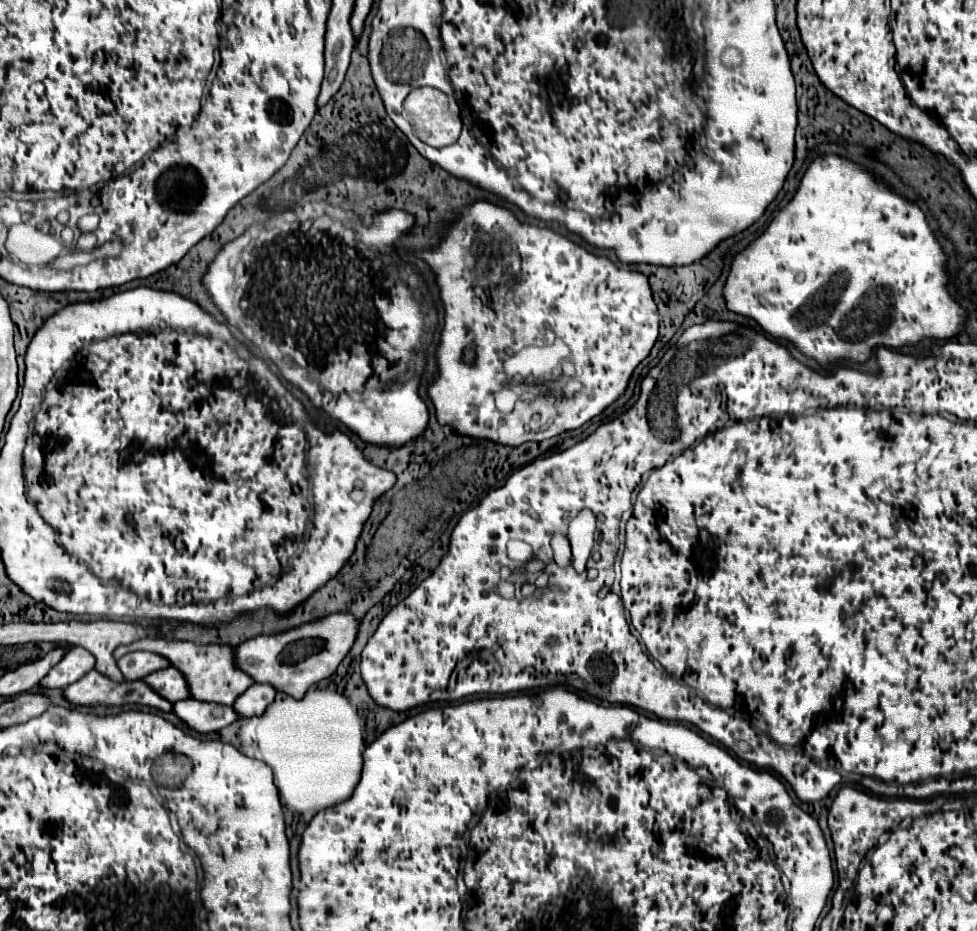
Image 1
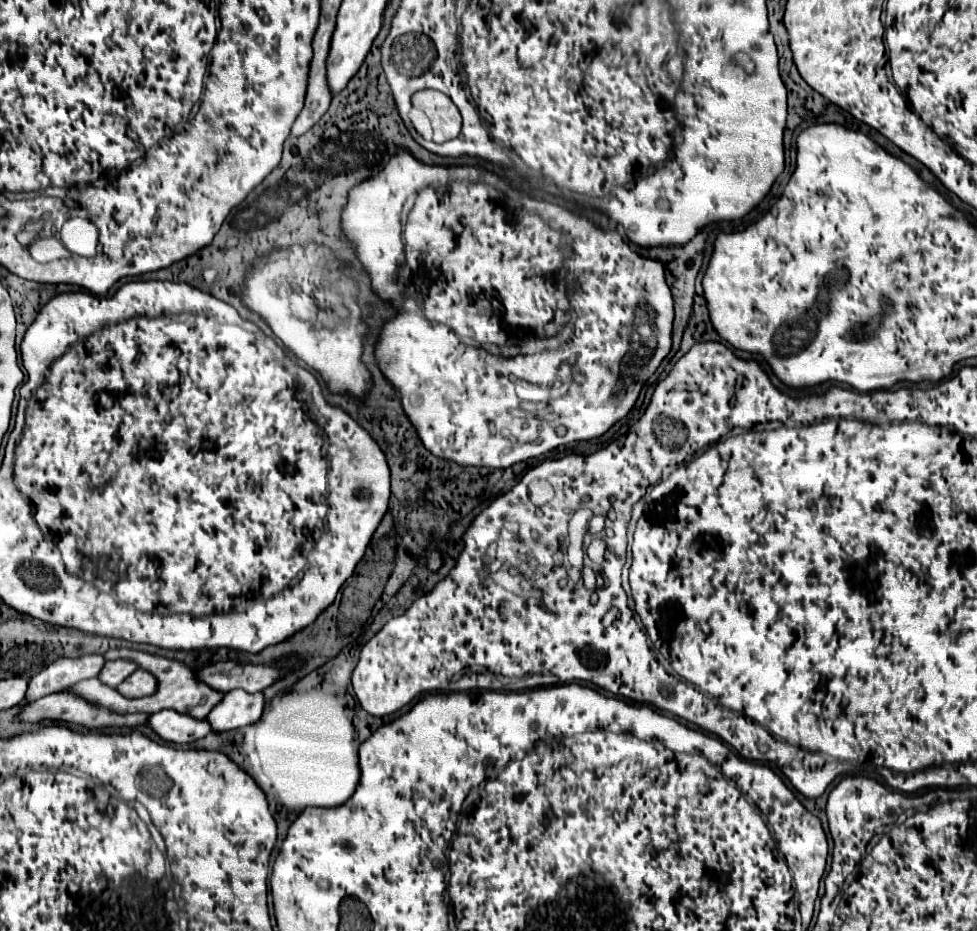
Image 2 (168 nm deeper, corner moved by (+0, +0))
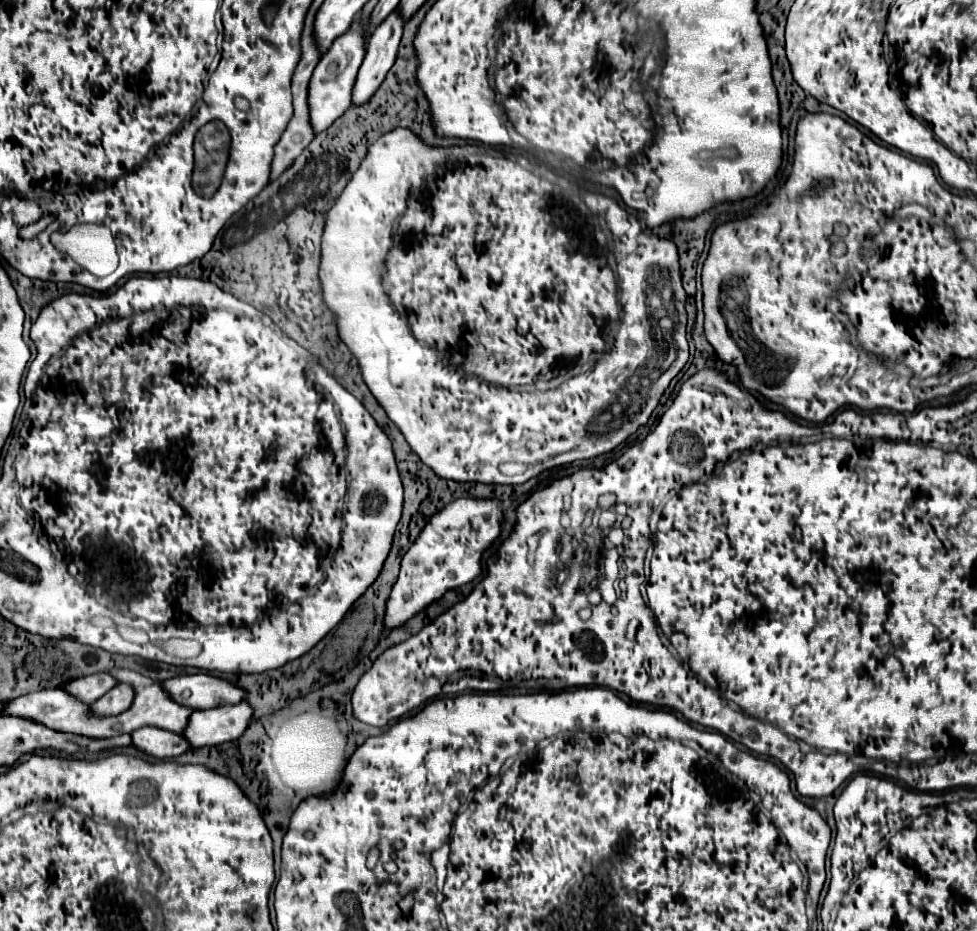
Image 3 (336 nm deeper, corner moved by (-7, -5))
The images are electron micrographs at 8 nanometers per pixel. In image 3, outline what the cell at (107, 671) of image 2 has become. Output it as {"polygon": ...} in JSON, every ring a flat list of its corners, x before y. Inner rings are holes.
{"polygon":[[102,672,102,674,94,674,94,676,84,676,84,678,78,678,78,680,70,680,68,684,62,686,62,690,68,692,70,696,78,698,84,704,92,704,100,696,104,696,110,688,114,688,114,686,116,686,116,680,108,672]]}

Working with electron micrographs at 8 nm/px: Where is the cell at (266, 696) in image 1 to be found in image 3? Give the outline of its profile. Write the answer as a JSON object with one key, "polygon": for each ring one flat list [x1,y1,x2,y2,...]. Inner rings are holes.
{"polygon":[[246,702,210,710,196,710,190,714,190,722,186,724,186,730,182,730,182,734,186,740,190,740,190,748,218,746,238,740,250,720,252,708]]}

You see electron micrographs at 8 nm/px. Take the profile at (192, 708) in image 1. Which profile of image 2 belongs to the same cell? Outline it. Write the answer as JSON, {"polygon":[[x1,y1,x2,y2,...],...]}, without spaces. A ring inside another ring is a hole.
{"polygon":[[173,709,153,713,149,717,149,725,161,739,177,745,193,743,213,731,207,719,185,717,183,713,175,713]]}

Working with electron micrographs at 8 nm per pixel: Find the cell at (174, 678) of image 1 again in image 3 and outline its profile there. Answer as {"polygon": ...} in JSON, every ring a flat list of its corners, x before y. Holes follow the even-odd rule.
{"polygon":[[116,684,110,692,106,692,102,698,98,698,90,706,90,714,96,718,106,718,106,716,116,716,126,710,134,700,134,690,128,684]]}

